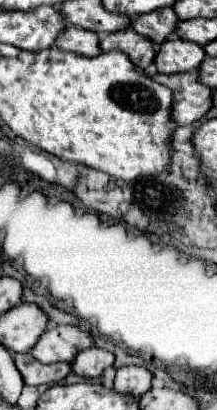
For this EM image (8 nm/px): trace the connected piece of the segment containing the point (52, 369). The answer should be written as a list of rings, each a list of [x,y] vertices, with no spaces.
[[[30,352],[28,354],[16,354],[16,368],[20,370],[24,384],[40,386],[40,384],[56,384],[62,382],[70,372],[70,362],[56,362],[56,364],[40,364]]]

